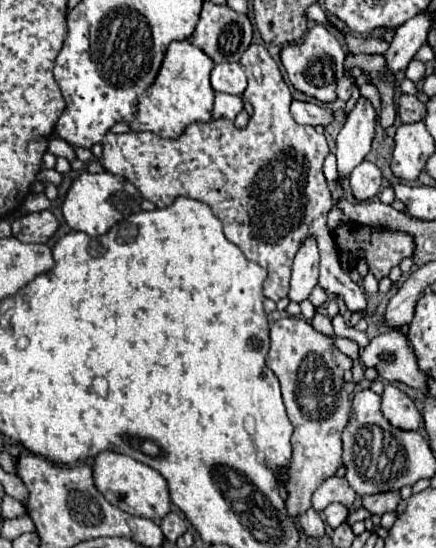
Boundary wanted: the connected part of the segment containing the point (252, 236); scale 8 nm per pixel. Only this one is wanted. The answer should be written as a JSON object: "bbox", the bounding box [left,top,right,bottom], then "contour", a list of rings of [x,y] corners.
{"bbox":[101,44,365,312],"contour":[[[251,44],[241,56],[241,68],[247,74],[249,86],[243,92],[243,98],[253,106],[253,116],[247,128],[239,130],[231,120],[227,119],[227,134],[221,134],[221,120],[213,120],[209,124],[191,124],[177,140],[159,138],[153,132],[129,132],[129,134],[113,134],[107,132],[101,146],[103,156],[101,164],[105,170],[125,176],[133,182],[139,192],[151,200],[157,208],[167,208],[175,202],[175,198],[185,196],[199,202],[205,202],[213,208],[213,214],[223,222],[225,236],[241,248],[241,252],[263,266],[269,274],[263,284],[263,293],[267,298],[278,302],[285,298],[289,291],[292,262],[295,252],[299,250],[299,242],[311,234],[319,242],[321,252],[321,276],[319,284],[333,296],[341,296],[351,312],[365,310],[363,290],[349,278],[347,272],[339,266],[339,252],[333,242],[331,232],[327,230],[327,212],[331,210],[331,192],[327,188],[327,180],[323,178],[323,160],[329,154],[329,146],[323,134],[319,134],[313,126],[301,126],[289,114],[291,92],[283,80],[279,64],[271,58],[263,44]]]}

